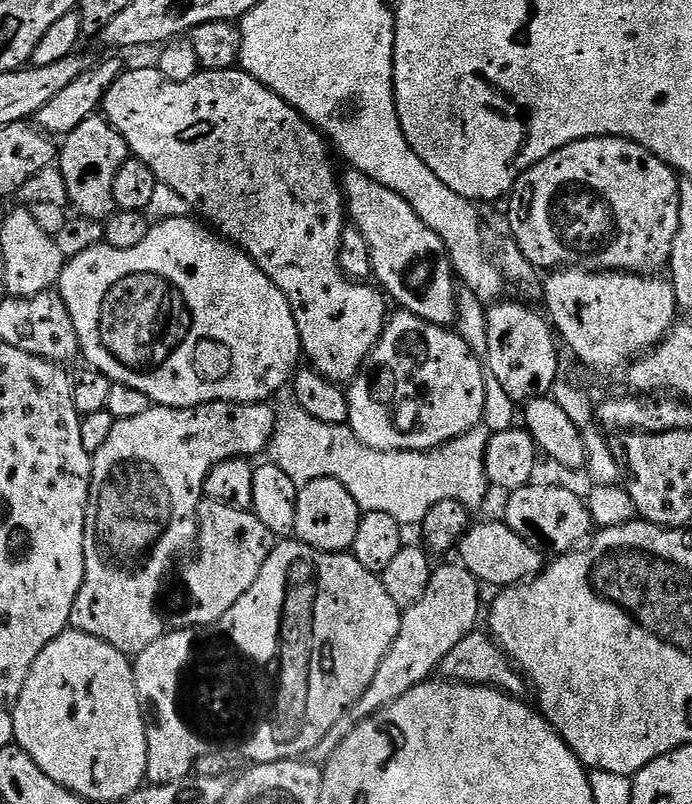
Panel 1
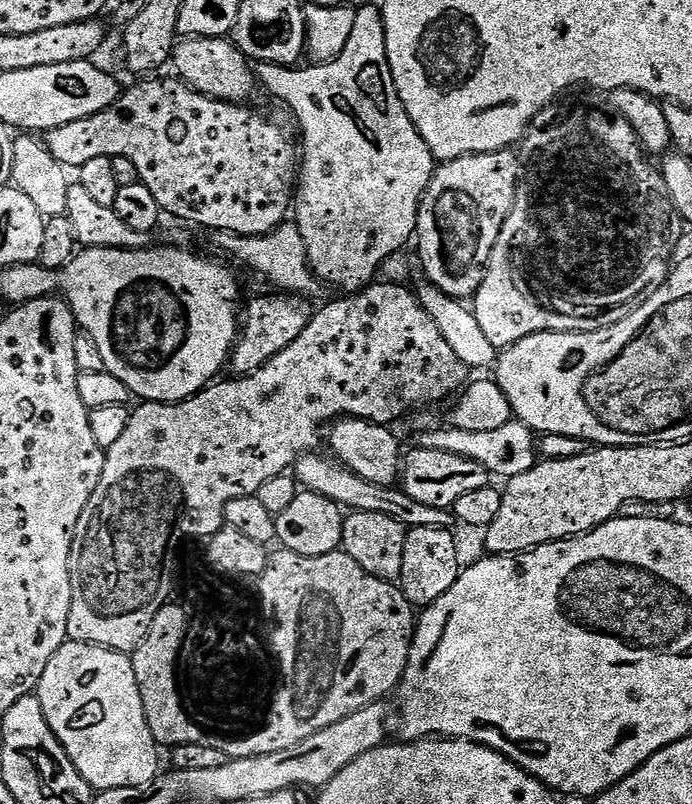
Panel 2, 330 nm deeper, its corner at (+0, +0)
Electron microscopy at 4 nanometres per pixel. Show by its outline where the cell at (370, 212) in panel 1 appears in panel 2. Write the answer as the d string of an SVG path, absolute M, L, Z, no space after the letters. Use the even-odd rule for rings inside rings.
M190 36L181 39L172 50L170 64L171 67L176 67L175 75L189 88L215 100L227 100L229 104L248 102L252 91L258 88L258 81L249 61L228 38Z

